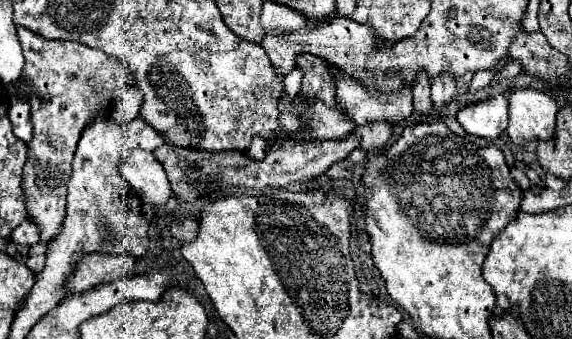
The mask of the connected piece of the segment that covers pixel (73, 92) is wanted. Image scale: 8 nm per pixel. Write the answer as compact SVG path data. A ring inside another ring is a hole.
M17 27L17 37L25 55L21 87L29 95L35 129L33 139L27 143L29 159L23 171L25 203L29 217L41 227L41 241L47 243L57 233L55 223L61 223L65 217L67 181L81 131L101 103L111 107L115 93L123 87L133 87L135 81L125 63L99 49L71 41L47 41L39 33L21 27Z

